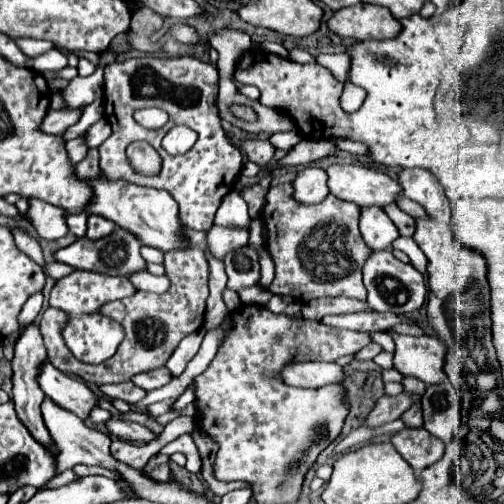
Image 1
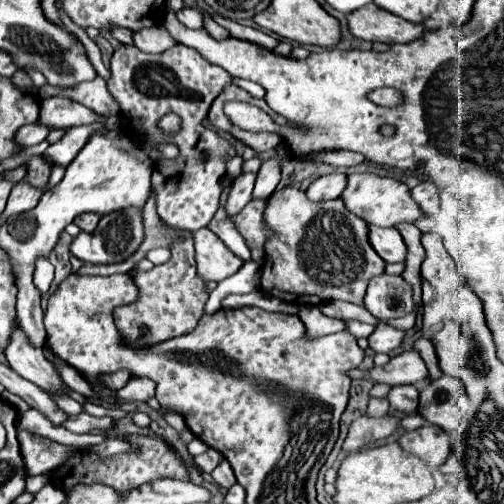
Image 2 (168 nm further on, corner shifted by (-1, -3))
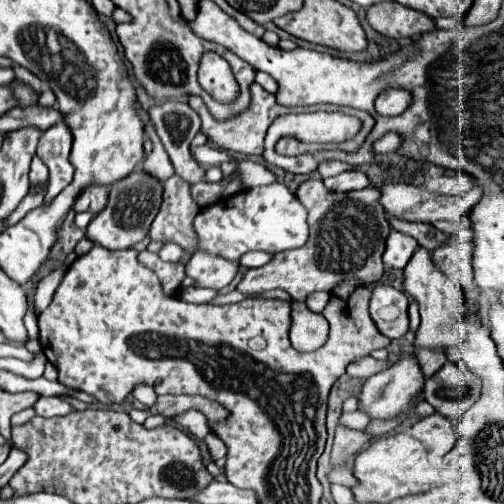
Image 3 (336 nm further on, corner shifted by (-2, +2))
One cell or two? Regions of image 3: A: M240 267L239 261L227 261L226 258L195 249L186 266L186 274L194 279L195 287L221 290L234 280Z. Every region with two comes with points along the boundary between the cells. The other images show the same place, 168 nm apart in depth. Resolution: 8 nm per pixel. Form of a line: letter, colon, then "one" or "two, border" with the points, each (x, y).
A: one

